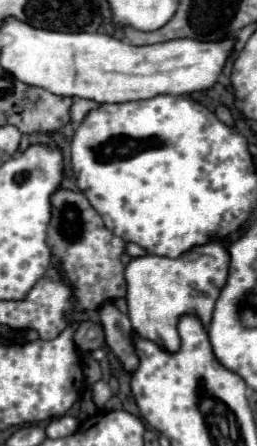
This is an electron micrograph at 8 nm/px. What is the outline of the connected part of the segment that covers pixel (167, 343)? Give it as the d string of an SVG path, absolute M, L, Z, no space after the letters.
M219 239L201 247L193 247L191 251L183 253L183 257L177 259L159 255L131 259L125 269L125 279L129 319L133 323L135 333L143 339L155 341L155 345L167 349L169 353L177 353L181 345L181 337L177 331L179 317L193 315L203 323L203 327L207 327L219 291L227 281L227 271L229 253Z

